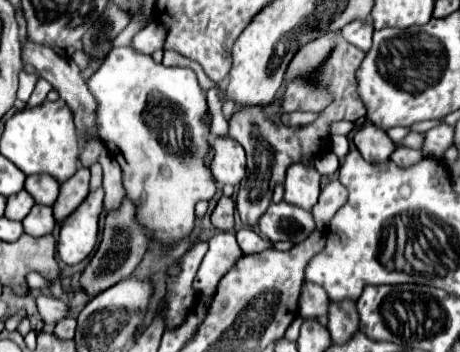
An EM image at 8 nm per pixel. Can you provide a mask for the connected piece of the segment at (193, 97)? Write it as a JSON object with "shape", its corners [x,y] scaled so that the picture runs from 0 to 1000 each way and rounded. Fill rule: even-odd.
{"shape":[[[287,128],[248,134],[222,179],[222,196],[196,224],[191,253],[213,293],[209,378],[257,452],[270,537],[300,582],[300,616],[335,651],[335,679],[348,690],[378,690],[404,673],[422,645],[422,582],[435,565],[452,571],[470,548],[461,491],[439,457],[452,423],[452,355],[439,349],[452,298],[422,202],[335,179],[326,156],[296,145]],[[387,344],[404,355],[413,389],[422,389],[422,435],[387,440],[370,429],[326,361],[326,349]]]}

